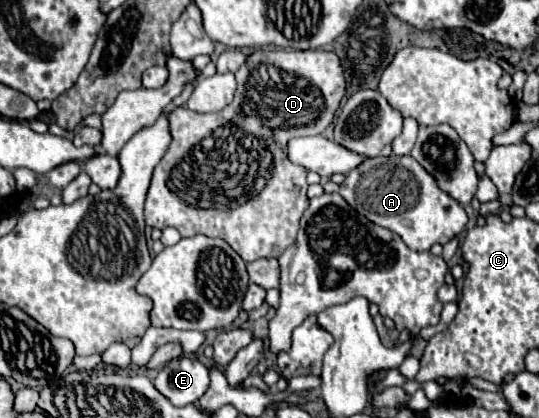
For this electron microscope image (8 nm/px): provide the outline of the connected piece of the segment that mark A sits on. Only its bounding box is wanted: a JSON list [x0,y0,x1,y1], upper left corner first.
[338,155,468,251]

